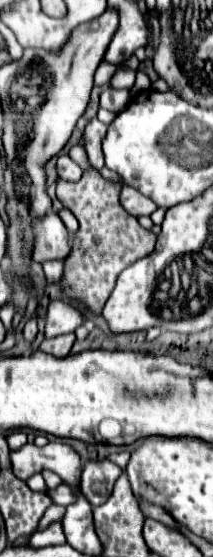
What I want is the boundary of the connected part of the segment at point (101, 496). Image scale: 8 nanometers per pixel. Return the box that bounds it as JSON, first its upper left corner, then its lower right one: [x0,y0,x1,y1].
[82,459,122,505]

